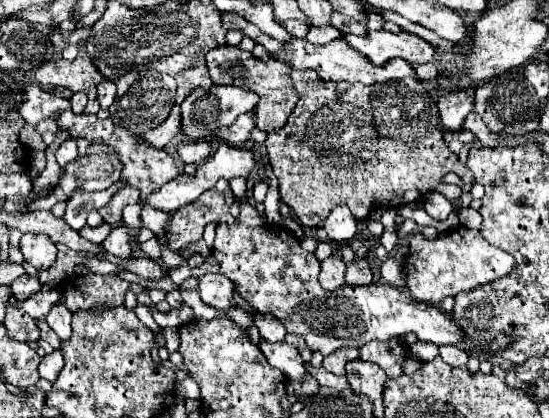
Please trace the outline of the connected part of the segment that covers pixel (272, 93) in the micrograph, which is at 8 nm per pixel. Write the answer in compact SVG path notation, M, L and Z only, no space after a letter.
M217 46L215 50L207 52L207 68L209 68L209 76L213 80L213 84L229 84L229 86L247 86L247 90L255 90L255 94L259 96L259 102L255 106L255 114L257 114L257 128L263 132L275 132L279 128L285 126L295 102L297 102L297 94L295 88L291 84L289 72L291 68L285 62L277 62L277 60L259 60L255 58L251 52L241 50L239 46Z

